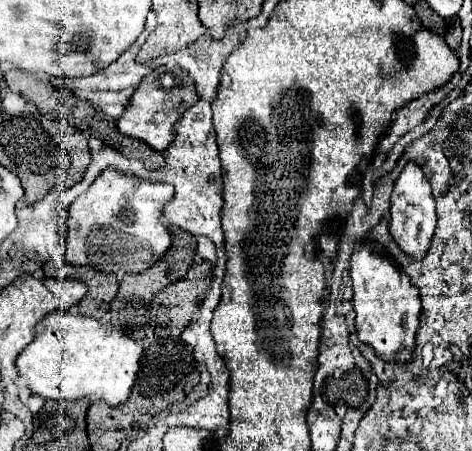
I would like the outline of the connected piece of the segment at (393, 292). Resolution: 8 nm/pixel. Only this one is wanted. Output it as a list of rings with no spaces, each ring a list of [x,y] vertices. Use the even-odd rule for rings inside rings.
[[[367,241],[355,247],[349,273],[353,281],[353,309],[359,341],[373,347],[375,355],[387,363],[411,363],[421,315],[419,289],[415,289],[415,285],[409,283],[409,277],[383,253],[373,253]]]

